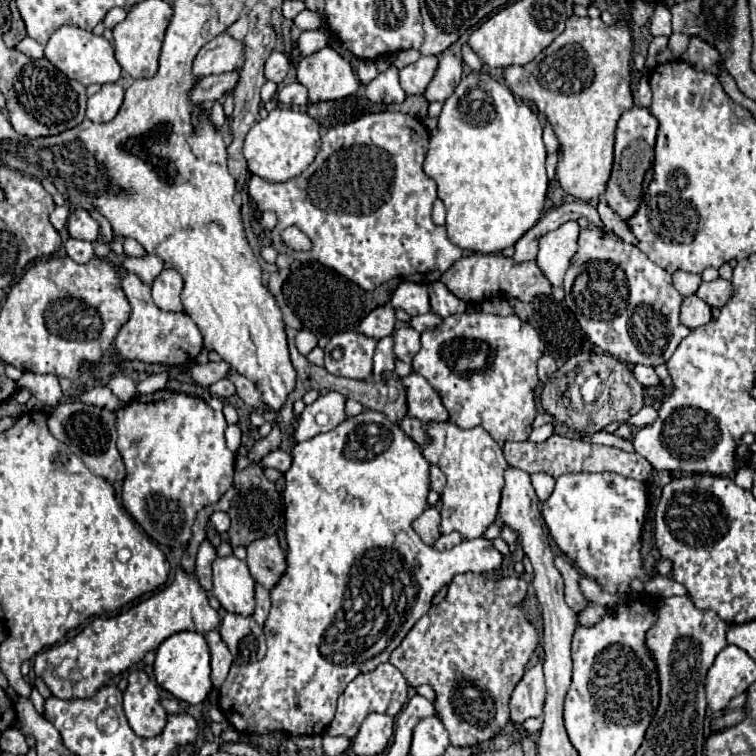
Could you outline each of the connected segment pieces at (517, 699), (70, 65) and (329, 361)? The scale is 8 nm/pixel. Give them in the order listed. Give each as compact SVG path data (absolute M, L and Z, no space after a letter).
M542 662L528 668L522 676L522 680L516 684L512 696L510 696L510 720L514 724L522 724L526 718L542 716L544 708L544 674L542 674Z
M62 26L60 30L56 30L44 48L44 56L50 62L54 62L54 66L58 66L58 70L62 70L68 78L78 80L84 86L116 82L122 72L120 64L114 58L112 44L106 38L96 36L96 34L82 30L78 26Z
M340 332L324 348L324 368L330 374L366 380L372 374L372 356L376 340L358 332Z

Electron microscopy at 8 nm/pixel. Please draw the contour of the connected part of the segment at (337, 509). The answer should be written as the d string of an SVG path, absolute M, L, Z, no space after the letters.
M364 410L358 416L346 418L342 424L338 424L334 430L316 434L314 438L300 442L292 450L292 466L284 472L286 486L282 492L284 498L284 518L286 518L286 542L288 542L288 554L286 562L288 568L278 582L278 586L270 592L272 598L272 610L264 626L266 642L268 642L268 652L266 656L256 662L256 664L246 664L246 666L232 666L224 684L220 686L220 710L224 718L238 730L238 732L286 732L290 736L296 734L322 734L326 726L332 722L334 712L336 712L336 700L342 694L342 690L348 686L350 680L354 680L360 672L370 672L378 664L388 662L392 650L402 642L402 638L408 634L408 630L416 624L420 616L424 616L430 610L430 598L446 586L454 574L464 574L464 572L494 572L502 564L502 554L492 546L492 540L486 538L474 538L474 540L462 540L454 550L434 550L432 546L424 544L420 536L414 532L410 526L414 518L418 518L424 508L428 506L426 498L430 492L430 462L422 456L422 448L404 434L400 424L388 420L384 412L378 410Z

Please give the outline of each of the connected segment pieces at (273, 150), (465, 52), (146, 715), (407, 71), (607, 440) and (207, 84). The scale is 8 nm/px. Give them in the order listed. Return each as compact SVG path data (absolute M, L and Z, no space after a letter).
M274 108L264 120L256 122L244 142L244 158L248 162L248 170L266 182L286 182L314 160L314 154L320 146L320 134L318 134L318 122L314 122L306 112L294 112L294 110L282 110Z
M464 44L462 46L462 60L468 64L468 68L474 72L474 70L480 70L482 68L482 62L480 62L480 58L472 52L472 48L468 46L468 44Z
M144 670L130 672L128 690L124 692L124 714L130 728L138 736L154 736L162 732L166 724L166 710L160 706L160 694L156 684Z
M422 56L418 62L408 64L400 70L400 86L408 96L422 94L430 84L432 76L436 74L438 58L436 56Z
M605 430L590 436L583 436L581 440L592 444L600 444L620 448L627 452L634 452L631 441L622 439L614 434L609 434Z
M226 72L218 76L202 76L188 92L190 102L210 102L210 98L224 98L226 92L234 90L234 82L238 82L236 72Z

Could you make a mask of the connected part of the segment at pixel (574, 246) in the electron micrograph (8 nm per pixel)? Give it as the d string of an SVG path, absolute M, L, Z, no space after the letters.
M576 220L564 222L560 228L546 232L538 240L538 266L554 286L562 286L564 274L578 250L580 226Z

